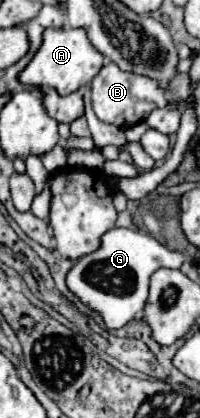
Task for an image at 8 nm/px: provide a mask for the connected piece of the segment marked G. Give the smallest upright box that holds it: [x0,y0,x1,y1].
[67,228,183,330]

